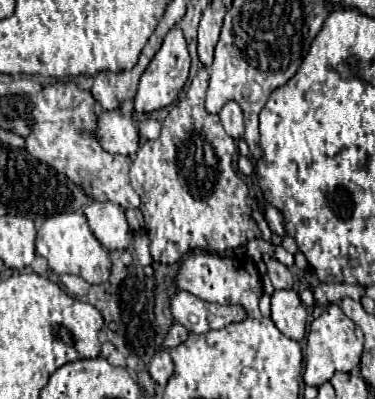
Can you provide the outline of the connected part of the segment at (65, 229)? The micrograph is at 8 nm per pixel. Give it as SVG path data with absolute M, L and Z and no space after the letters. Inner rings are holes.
M65 212L47 218L37 232L37 254L47 258L49 268L55 274L75 274L91 286L103 284L111 272L109 252L99 244L99 240L89 230L85 214L79 212Z

